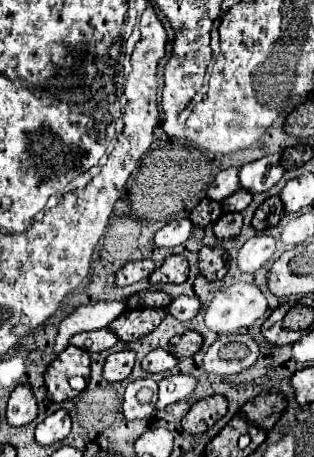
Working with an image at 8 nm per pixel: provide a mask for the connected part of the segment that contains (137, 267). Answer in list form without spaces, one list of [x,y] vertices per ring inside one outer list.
[[[141,259],[141,261],[129,261],[125,267],[119,269],[117,273],[117,287],[133,285],[141,279],[147,279],[155,271],[155,263],[151,259]]]

